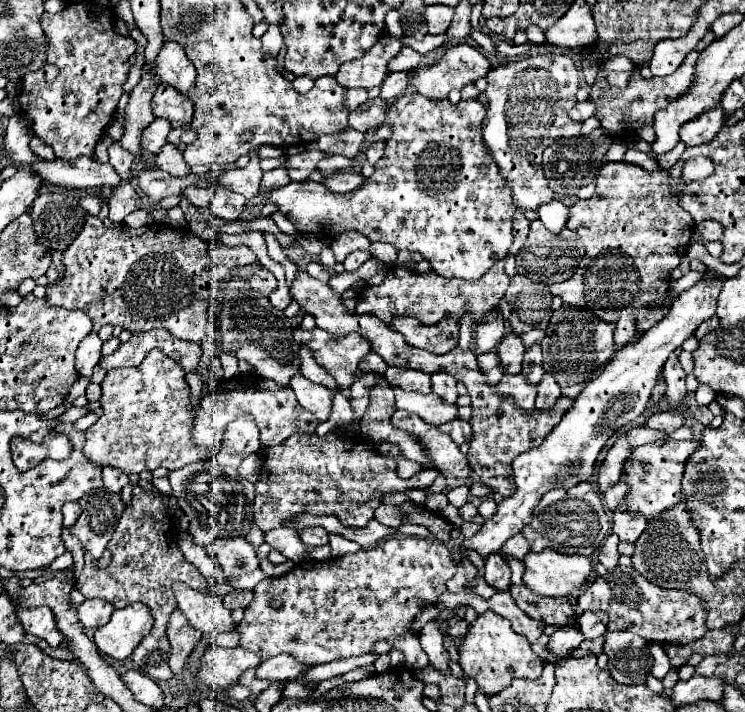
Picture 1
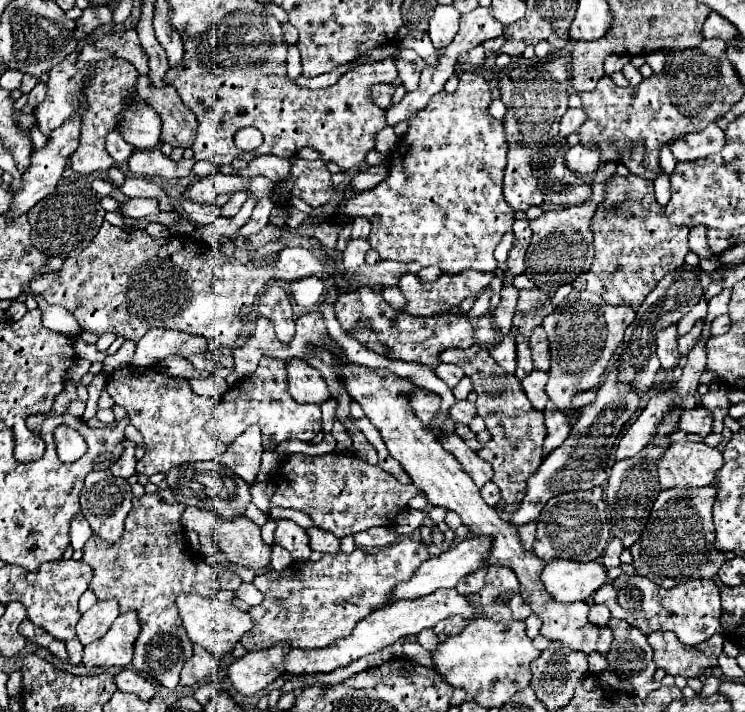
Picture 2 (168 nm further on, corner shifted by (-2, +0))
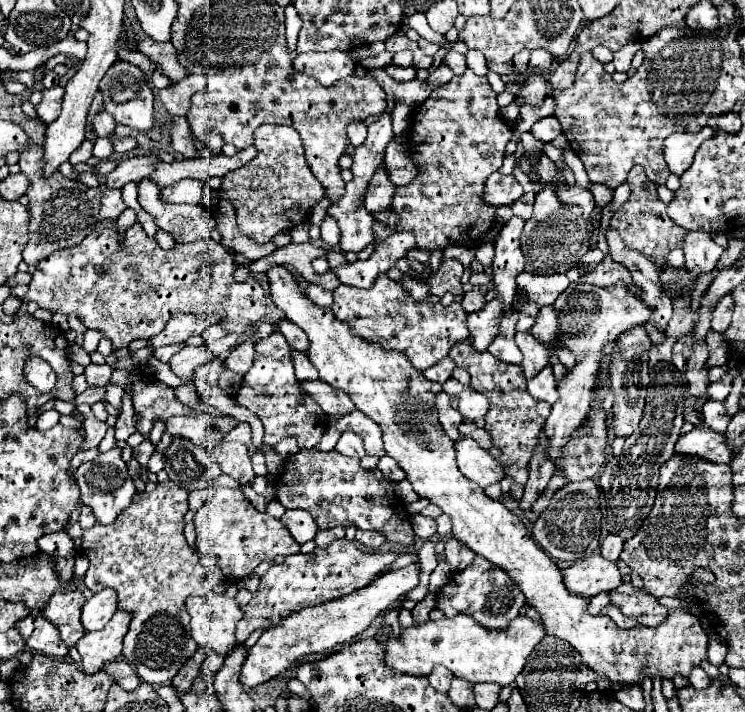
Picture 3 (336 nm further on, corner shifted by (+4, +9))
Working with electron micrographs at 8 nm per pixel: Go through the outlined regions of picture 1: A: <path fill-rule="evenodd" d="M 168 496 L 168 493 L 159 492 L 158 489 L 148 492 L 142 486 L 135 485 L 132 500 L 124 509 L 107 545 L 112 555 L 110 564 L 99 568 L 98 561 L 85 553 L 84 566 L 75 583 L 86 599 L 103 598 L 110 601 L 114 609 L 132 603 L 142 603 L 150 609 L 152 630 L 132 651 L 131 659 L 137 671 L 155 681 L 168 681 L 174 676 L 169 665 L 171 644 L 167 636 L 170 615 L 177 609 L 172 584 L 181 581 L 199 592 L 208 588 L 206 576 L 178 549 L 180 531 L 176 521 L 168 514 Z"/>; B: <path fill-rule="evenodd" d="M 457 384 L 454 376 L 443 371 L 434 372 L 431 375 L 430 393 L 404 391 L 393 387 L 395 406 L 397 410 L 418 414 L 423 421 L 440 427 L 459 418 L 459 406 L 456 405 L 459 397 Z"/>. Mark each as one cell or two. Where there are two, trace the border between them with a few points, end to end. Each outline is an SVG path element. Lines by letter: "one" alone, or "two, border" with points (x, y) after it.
A: one
B: two, border (431, 391), (435, 392), (444, 401), (455, 403)

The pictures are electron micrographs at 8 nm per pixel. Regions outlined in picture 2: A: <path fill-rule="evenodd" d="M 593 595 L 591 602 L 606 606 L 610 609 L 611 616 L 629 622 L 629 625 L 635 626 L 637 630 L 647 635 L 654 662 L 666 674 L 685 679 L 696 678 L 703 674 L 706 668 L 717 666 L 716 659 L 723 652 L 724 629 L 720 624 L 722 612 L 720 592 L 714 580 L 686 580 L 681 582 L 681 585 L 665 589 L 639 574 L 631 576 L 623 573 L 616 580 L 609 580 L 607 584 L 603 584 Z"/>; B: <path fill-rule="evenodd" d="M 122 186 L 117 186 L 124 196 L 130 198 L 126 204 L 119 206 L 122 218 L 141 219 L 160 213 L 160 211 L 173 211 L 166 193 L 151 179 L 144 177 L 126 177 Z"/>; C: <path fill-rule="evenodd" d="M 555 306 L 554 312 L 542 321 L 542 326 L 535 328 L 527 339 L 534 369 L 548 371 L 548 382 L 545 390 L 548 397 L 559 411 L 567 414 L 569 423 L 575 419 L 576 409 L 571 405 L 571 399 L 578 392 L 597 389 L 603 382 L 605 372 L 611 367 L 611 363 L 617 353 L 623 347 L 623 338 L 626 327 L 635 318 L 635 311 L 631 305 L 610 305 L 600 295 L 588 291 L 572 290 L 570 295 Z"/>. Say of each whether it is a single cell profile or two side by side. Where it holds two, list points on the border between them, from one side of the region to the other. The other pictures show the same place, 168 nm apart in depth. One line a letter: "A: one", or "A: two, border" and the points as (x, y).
A: two, border (647, 635), (652, 631), (668, 630), (688, 645), (695, 645), (714, 634), (723, 636)
B: two, border (130, 199), (134, 196), (155, 197), (161, 210)
C: two, border (542, 325), (548, 342), (548, 371)

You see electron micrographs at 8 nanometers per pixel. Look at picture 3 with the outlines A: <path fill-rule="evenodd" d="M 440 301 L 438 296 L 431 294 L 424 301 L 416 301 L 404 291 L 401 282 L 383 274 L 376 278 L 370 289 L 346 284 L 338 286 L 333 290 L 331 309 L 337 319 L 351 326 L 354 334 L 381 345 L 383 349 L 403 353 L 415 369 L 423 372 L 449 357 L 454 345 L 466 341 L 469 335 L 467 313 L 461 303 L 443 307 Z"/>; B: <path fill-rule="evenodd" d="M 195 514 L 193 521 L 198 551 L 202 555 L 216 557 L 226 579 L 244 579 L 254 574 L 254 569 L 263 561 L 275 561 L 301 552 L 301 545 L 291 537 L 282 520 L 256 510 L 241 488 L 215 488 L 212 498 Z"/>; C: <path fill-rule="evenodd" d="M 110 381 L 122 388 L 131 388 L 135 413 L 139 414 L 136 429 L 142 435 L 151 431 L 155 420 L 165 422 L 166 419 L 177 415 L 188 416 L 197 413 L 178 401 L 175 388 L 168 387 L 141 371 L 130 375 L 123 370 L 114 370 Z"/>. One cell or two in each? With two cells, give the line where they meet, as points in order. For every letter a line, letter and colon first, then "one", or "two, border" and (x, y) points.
A: one
B: one
C: one

